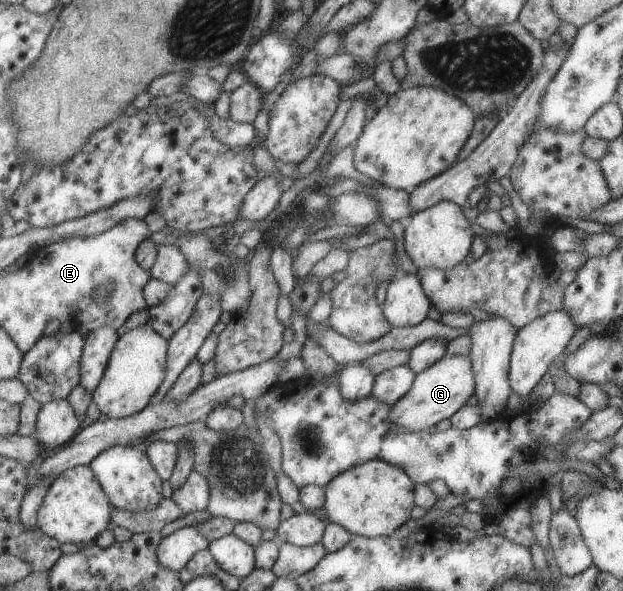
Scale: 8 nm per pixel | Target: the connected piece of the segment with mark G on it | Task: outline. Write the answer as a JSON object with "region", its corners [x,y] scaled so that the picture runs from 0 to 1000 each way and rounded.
{"region":[[[714,599],[695,618],[665,635],[658,657],[623,695],[624,712],[637,723],[669,733],[701,719],[709,709],[727,702],[759,665],[761,638],[754,607],[750,602],[719,602]]]}

